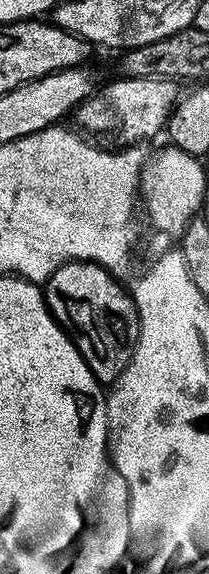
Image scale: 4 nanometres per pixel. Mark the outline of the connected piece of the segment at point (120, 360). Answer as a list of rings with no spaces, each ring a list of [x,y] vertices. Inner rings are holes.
[[[73,260],[70,264],[59,266],[44,281],[45,304],[49,313],[57,320],[57,325],[73,339],[83,362],[102,386],[111,386],[127,370],[133,360],[133,349],[137,347],[137,336],[141,333],[141,319],[137,316],[137,301],[125,293],[122,281],[106,268],[92,264],[89,260]]]

